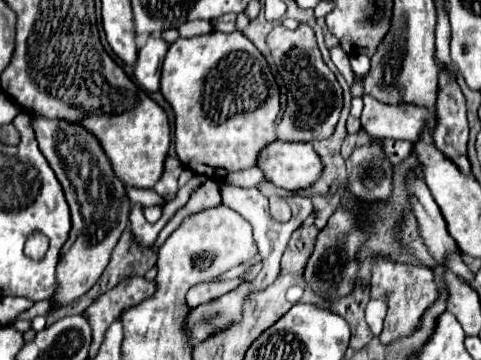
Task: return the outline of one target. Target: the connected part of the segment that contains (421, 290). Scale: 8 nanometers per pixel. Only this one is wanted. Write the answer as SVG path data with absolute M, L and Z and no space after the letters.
M376 253L372 279L370 279L370 299L374 299L374 293L378 293L378 297L386 297L388 307L380 341L390 343L392 339L400 335L408 335L414 331L424 309L438 297L438 287L434 283L434 275L430 269L408 265L408 263L398 263L398 261L392 261L390 257L384 257L382 253Z

